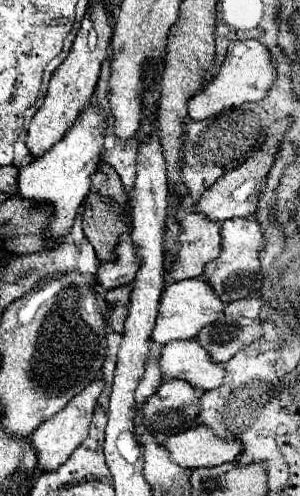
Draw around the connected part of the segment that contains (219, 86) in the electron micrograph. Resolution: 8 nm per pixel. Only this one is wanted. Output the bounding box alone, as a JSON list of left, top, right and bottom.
[187,39,275,119]

